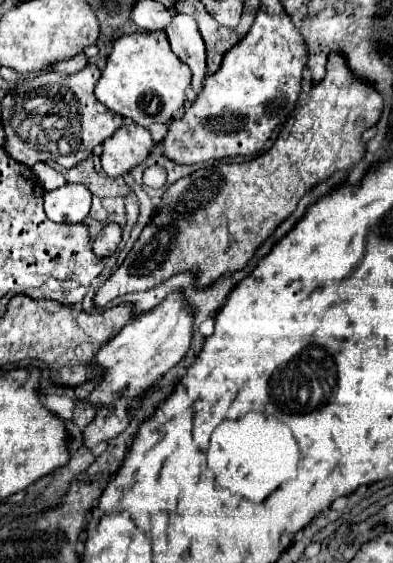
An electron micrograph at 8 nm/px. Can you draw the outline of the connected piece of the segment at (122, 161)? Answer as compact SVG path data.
M133 121L123 123L117 129L117 133L105 139L103 153L101 153L101 165L109 177L125 175L135 165L145 161L153 147L155 147L155 141L149 129Z

